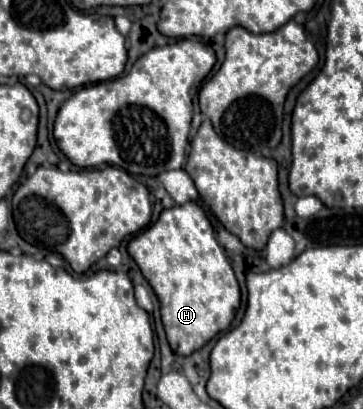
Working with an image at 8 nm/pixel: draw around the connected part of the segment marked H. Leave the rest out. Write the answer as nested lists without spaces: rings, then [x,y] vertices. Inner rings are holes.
[[[197,203],[163,209],[153,225],[127,243],[127,251],[161,303],[163,327],[175,353],[191,355],[231,325],[241,299],[239,283],[225,249],[217,243],[213,227]]]

